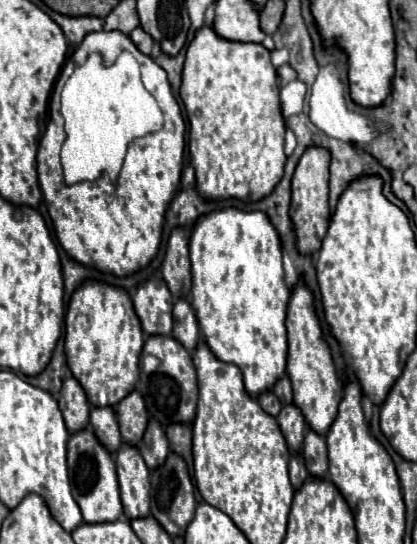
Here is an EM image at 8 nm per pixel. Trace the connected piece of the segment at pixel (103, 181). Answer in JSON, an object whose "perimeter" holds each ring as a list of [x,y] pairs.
{"perimeter":[[[91,32],[85,36],[85,40],[75,48],[71,56],[71,66],[77,68],[87,60],[91,52],[99,52],[103,56],[103,64],[113,64],[115,56],[119,52],[131,52],[135,60],[141,64],[141,76],[145,88],[155,96],[159,102],[163,114],[165,114],[165,126],[163,130],[149,134],[147,138],[141,138],[131,142],[123,170],[119,174],[117,184],[109,180],[107,174],[103,174],[95,182],[79,182],[73,186],[65,184],[63,168],[59,162],[59,150],[65,140],[63,130],[63,116],[59,106],[59,94],[61,86],[65,82],[65,70],[59,76],[53,98],[51,98],[51,120],[47,124],[47,130],[39,142],[37,152],[37,172],[39,172],[39,188],[43,192],[49,216],[53,220],[55,236],[61,244],[61,248],[73,258],[75,262],[83,266],[97,268],[99,272],[113,274],[113,276],[131,276],[137,270],[143,270],[159,252],[161,236],[163,236],[163,222],[169,202],[173,200],[177,188],[179,188],[179,176],[181,176],[181,164],[183,164],[183,148],[185,148],[185,122],[179,110],[177,100],[171,94],[171,86],[167,82],[167,74],[163,68],[159,68],[153,58],[141,54],[135,44],[129,40],[129,36],[121,32]]]}

